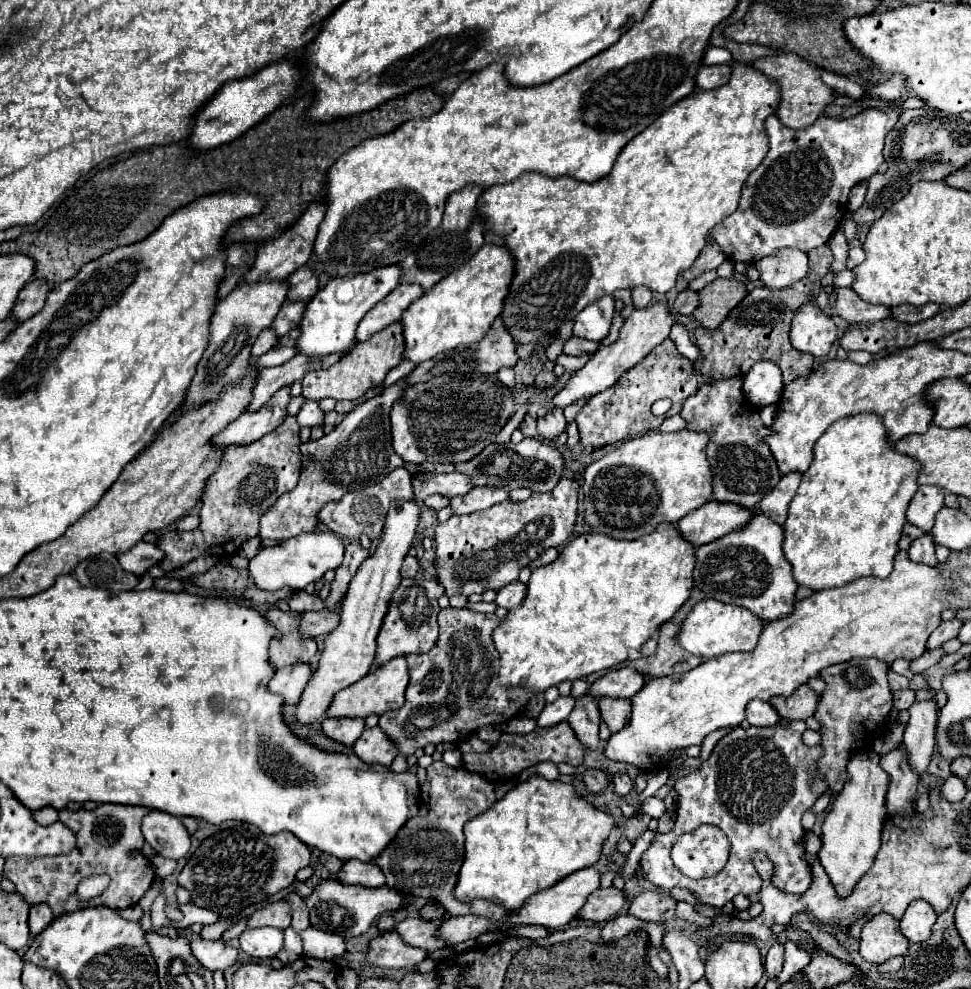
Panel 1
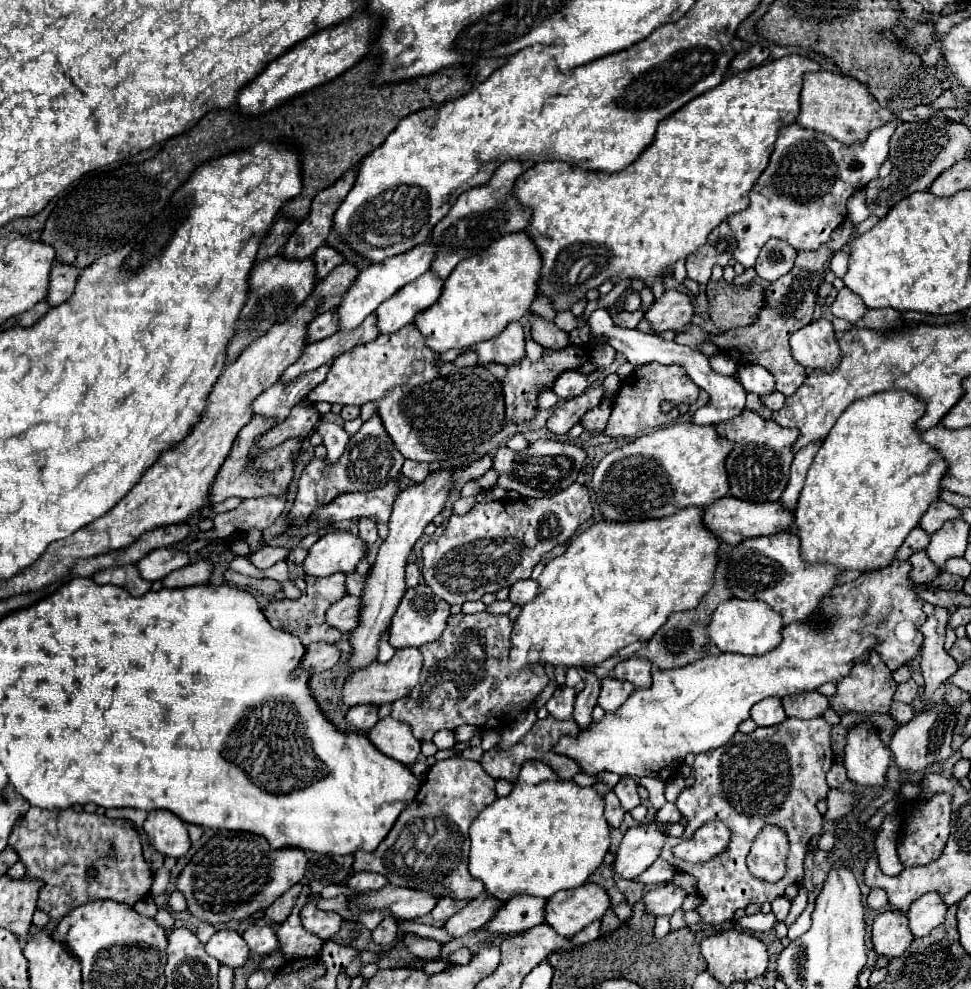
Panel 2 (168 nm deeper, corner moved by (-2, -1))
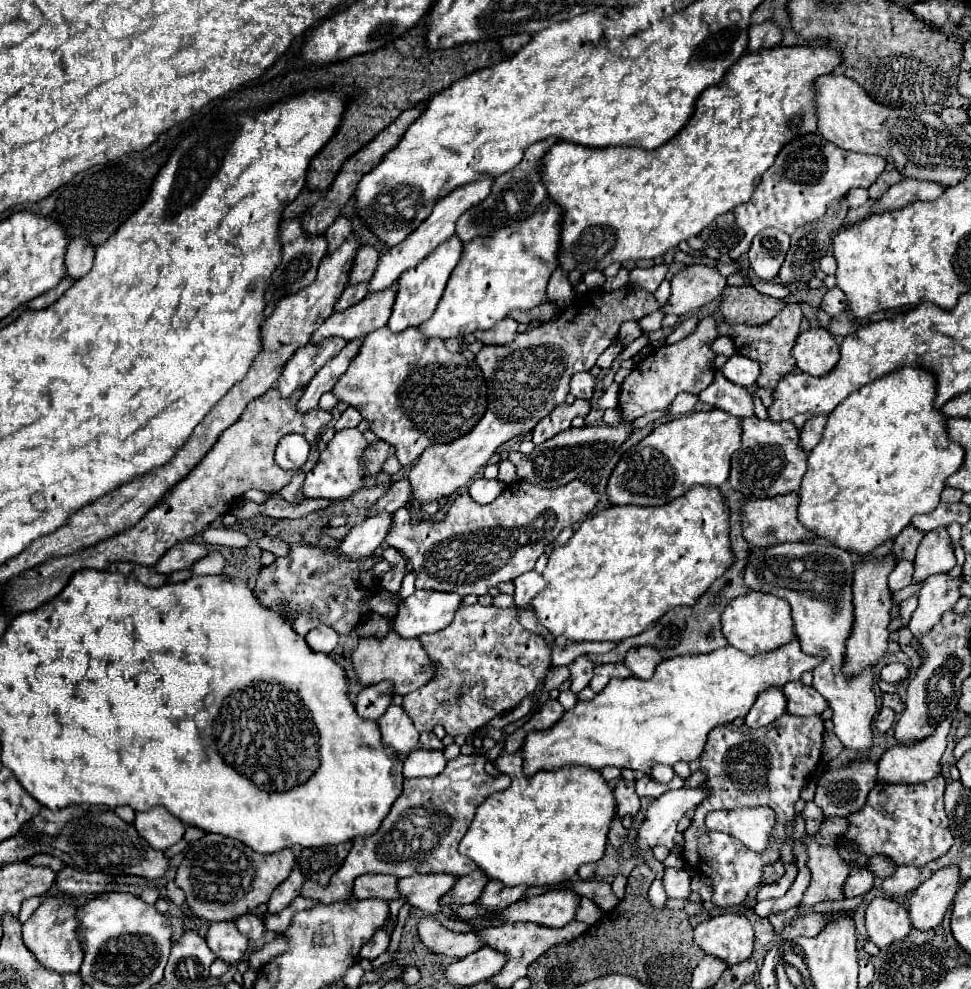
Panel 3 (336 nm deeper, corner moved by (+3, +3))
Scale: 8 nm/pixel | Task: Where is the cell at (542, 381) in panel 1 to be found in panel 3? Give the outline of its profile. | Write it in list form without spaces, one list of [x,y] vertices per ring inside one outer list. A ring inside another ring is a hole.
[[[589,372],[573,374],[569,386],[571,386],[571,394],[575,398],[583,398],[583,400],[591,400],[593,394],[597,392],[597,380]]]

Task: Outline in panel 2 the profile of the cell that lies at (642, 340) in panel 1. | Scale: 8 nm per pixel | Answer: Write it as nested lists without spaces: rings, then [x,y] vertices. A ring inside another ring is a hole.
[[[668,290],[660,300],[656,300],[644,314],[654,326],[656,334],[664,330],[678,330],[690,324],[694,316],[694,304],[690,296],[678,290]]]

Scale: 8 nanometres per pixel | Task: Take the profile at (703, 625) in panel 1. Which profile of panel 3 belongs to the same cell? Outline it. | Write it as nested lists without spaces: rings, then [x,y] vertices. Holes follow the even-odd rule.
[[[749,592],[745,596],[733,598],[721,614],[721,630],[725,634],[727,644],[745,654],[765,654],[773,648],[779,648],[783,642],[793,640],[795,632],[791,626],[793,622],[789,602],[761,592]]]

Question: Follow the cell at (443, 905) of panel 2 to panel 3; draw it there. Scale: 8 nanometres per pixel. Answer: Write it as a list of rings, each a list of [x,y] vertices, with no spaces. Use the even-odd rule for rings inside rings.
[[[475,870],[473,874],[457,880],[455,886],[451,888],[451,892],[447,892],[441,898],[441,914],[451,916],[453,914],[453,910],[451,910],[453,904],[473,904],[479,898],[481,888],[485,884],[487,884],[487,880],[485,880],[485,876],[481,876],[479,870]]]

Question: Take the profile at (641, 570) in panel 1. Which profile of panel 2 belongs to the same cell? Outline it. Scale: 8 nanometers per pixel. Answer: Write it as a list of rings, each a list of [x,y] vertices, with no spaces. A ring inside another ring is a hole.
[[[684,508],[682,512],[674,512],[674,516],[666,516],[662,520],[642,520],[642,522],[634,522],[634,524],[614,524],[614,522],[608,522],[608,520],[602,520],[602,522],[596,522],[592,524],[590,528],[586,528],[580,536],[576,536],[568,550],[558,556],[558,558],[552,558],[542,576],[538,578],[540,582],[540,594],[536,596],[534,602],[526,604],[518,616],[518,620],[514,622],[514,630],[512,630],[512,648],[510,648],[510,670],[512,672],[518,672],[526,666],[536,666],[536,664],[554,664],[554,666],[596,666],[600,662],[604,662],[606,658],[614,656],[622,646],[630,644],[630,642],[648,642],[650,636],[654,636],[654,632],[664,626],[664,622],[668,620],[670,614],[674,612],[682,612],[682,610],[690,610],[690,608],[696,608],[702,600],[702,596],[710,590],[710,584],[714,582],[714,570],[716,570],[716,564],[720,560],[718,556],[718,538],[702,524],[702,516],[704,516],[704,508]]]

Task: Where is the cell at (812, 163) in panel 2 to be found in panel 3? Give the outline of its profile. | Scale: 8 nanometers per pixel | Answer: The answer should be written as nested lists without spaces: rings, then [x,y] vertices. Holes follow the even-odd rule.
[[[803,134],[793,138],[779,150],[775,164],[761,176],[751,200],[733,210],[735,222],[745,232],[745,238],[729,252],[731,258],[739,260],[747,254],[753,238],[765,228],[777,228],[785,234],[793,234],[797,228],[821,220],[831,202],[843,200],[851,188],[869,188],[883,170],[885,160],[881,156],[845,152],[821,134]]]

